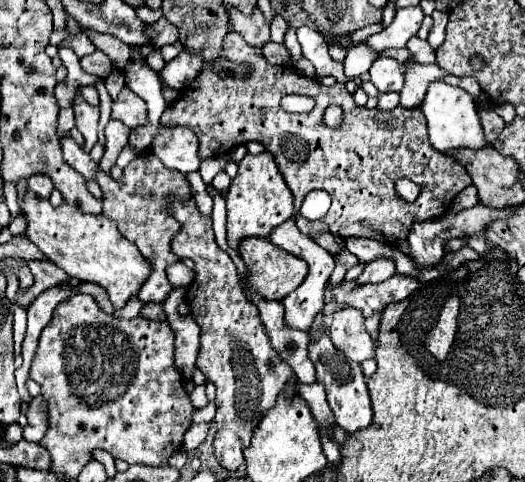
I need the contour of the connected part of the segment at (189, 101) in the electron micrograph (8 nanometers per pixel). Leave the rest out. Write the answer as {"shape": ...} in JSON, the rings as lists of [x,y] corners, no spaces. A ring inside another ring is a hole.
{"shape":[[[229,31],[223,41],[221,55],[229,61],[237,61],[243,65],[253,67],[253,75],[249,79],[221,79],[217,73],[213,73],[211,65],[205,65],[201,73],[185,87],[185,95],[181,95],[175,105],[169,105],[165,113],[161,115],[161,125],[165,127],[189,127],[197,139],[199,139],[199,159],[215,157],[215,155],[227,155],[233,147],[245,145],[247,141],[259,141],[265,151],[269,151],[275,157],[275,163],[287,181],[289,189],[295,195],[295,207],[299,211],[305,195],[313,189],[323,189],[333,197],[331,209],[325,217],[317,221],[307,221],[297,215],[297,227],[305,235],[315,235],[319,231],[329,231],[339,237],[371,237],[381,243],[393,245],[399,239],[405,239],[409,235],[409,229],[413,221],[429,221],[435,217],[441,217],[449,205],[451,199],[471,185],[471,177],[467,175],[465,167],[461,167],[455,159],[439,153],[429,145],[427,129],[425,129],[425,117],[419,109],[405,109],[397,107],[393,111],[379,111],[379,109],[367,109],[357,107],[353,101],[353,95],[345,89],[343,83],[335,83],[333,89],[321,85],[313,77],[305,77],[297,73],[293,67],[287,65],[271,65],[261,55],[261,49],[253,49],[237,31]],[[285,95],[303,95],[315,99],[315,107],[311,113],[287,113],[281,109],[281,99]],[[327,105],[339,105],[343,109],[343,123],[337,129],[329,129],[323,125],[321,115],[327,109]],[[407,177],[415,181],[421,187],[419,197],[415,203],[403,201],[395,193],[395,181]]]}

